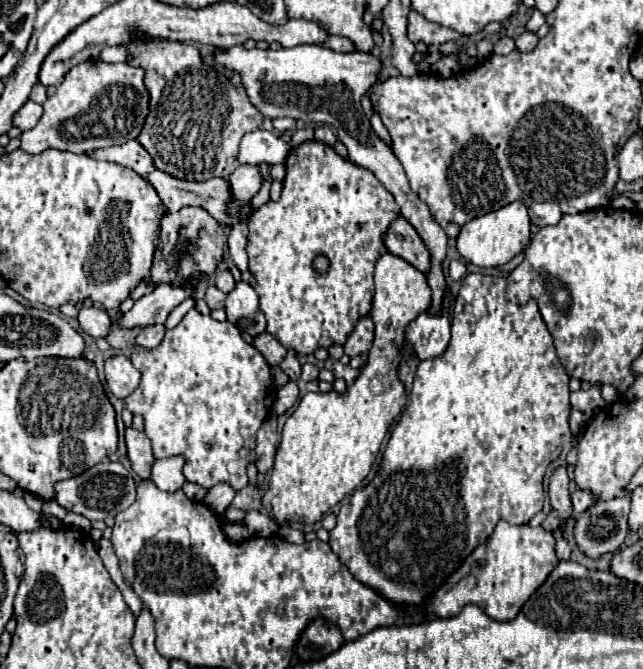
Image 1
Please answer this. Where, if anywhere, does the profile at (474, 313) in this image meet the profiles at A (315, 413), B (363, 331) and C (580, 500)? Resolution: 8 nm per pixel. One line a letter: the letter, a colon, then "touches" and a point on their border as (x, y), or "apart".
A: touches (405, 402)
B: apart
C: apart

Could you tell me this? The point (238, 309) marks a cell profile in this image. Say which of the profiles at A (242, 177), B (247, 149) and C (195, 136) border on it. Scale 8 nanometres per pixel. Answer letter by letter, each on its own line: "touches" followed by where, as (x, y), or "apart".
A: apart
B: apart
C: apart

